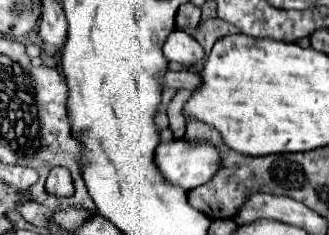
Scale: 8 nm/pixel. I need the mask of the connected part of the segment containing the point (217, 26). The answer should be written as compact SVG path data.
M218 17L208 19L208 21L200 23L198 27L186 27L184 31L186 31L186 33L190 33L190 35L192 35L192 37L194 37L202 47L204 47L206 55L210 53L210 49L212 49L212 45L214 45L214 41L218 41L220 37L224 37L224 35L232 35L232 33L240 33L240 31L238 31L238 27L234 27L234 25L226 23L226 21L218 19Z

